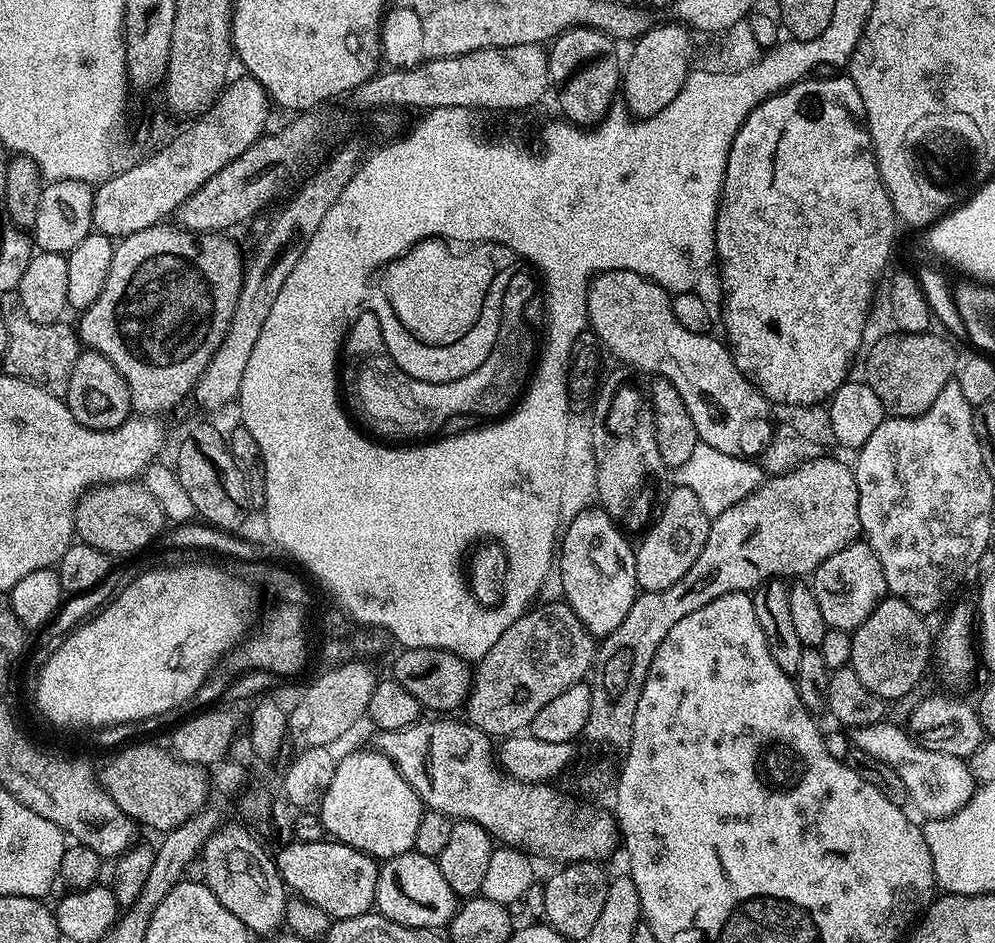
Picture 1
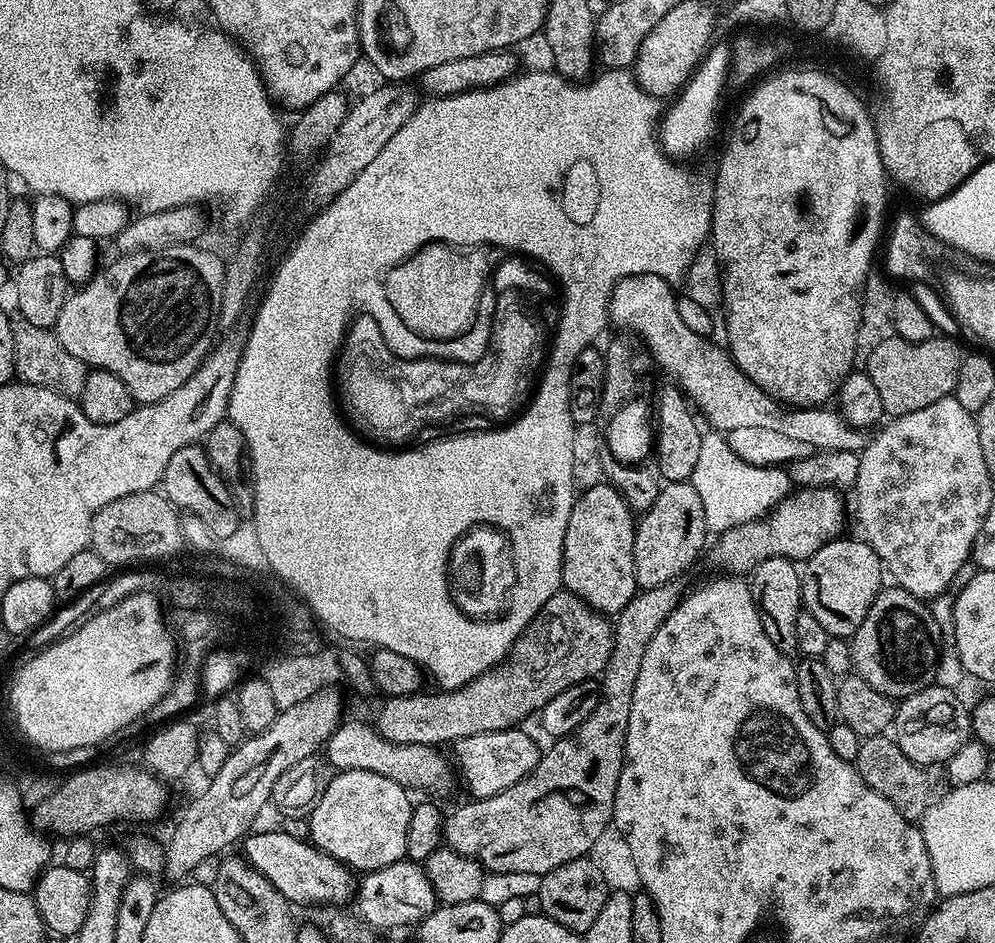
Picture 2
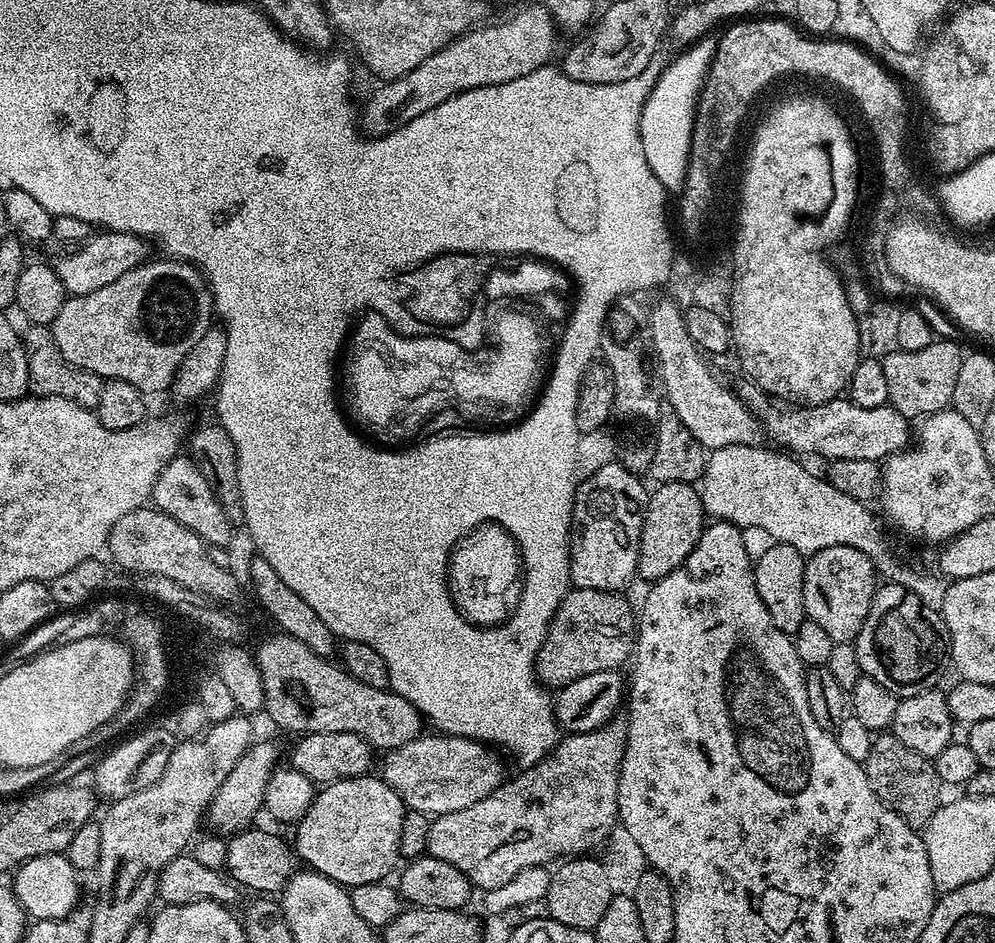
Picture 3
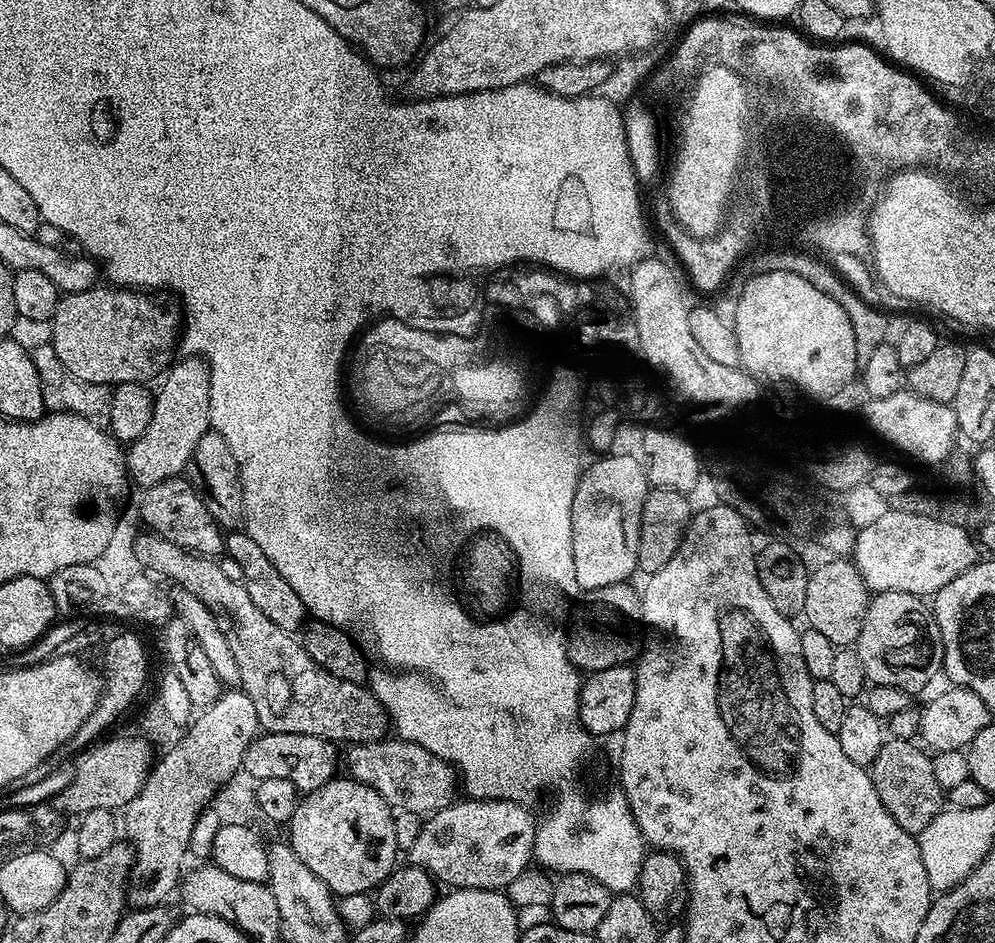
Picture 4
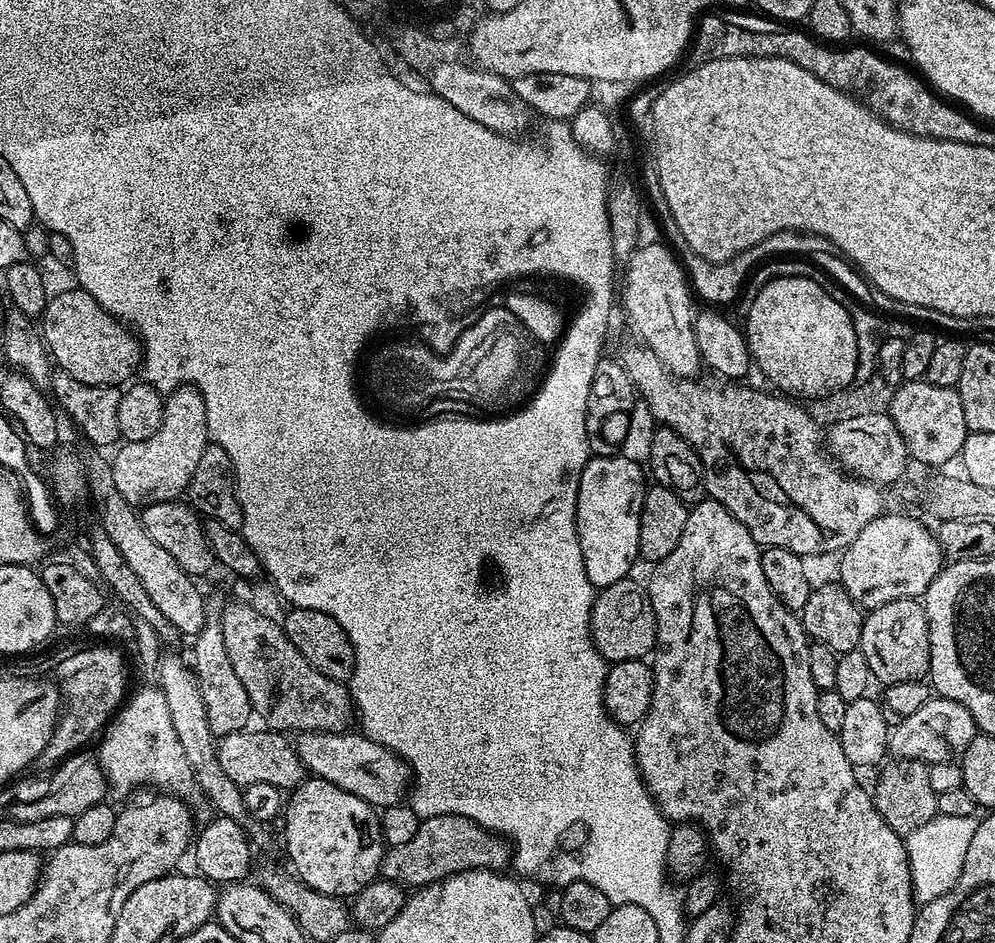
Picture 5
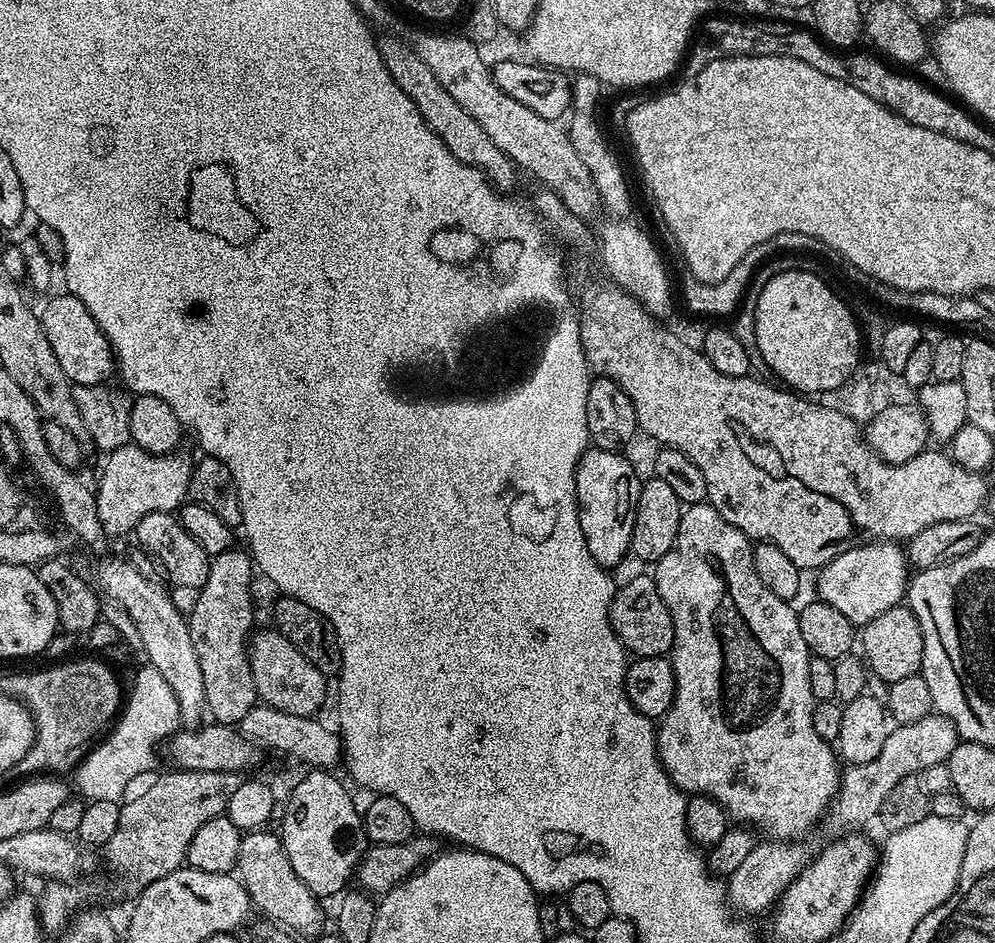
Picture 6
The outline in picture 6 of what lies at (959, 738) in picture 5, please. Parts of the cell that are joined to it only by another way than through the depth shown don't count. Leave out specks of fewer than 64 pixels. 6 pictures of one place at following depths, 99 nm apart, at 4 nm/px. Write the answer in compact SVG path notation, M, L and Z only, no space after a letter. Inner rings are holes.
M939 714L893 727L878 753L878 758L851 765L843 771L840 788L830 812L833 822L838 826L856 826L866 820L875 821L879 817L882 802L886 802L886 794L890 794L890 790L894 790L900 780L915 777L926 770L926 766L938 766L947 762L956 743L956 728Z

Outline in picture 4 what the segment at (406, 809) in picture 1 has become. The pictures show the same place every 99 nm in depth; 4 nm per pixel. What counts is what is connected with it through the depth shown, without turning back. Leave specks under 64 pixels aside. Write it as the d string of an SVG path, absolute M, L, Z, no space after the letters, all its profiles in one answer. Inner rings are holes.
M333 778L318 790L307 793L294 810L290 821L290 843L298 856L329 887L336 898L371 893L397 867L398 849L394 842L394 809L370 786L351 778Z

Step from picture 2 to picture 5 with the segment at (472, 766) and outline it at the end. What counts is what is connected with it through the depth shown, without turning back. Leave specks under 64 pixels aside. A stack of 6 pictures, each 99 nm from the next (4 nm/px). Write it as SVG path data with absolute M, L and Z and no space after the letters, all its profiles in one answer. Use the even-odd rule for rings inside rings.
M359 731L302 732L295 737L296 753L305 769L315 779L325 780L358 798L377 810L393 808L410 792L410 769L401 756L395 756L385 744Z

